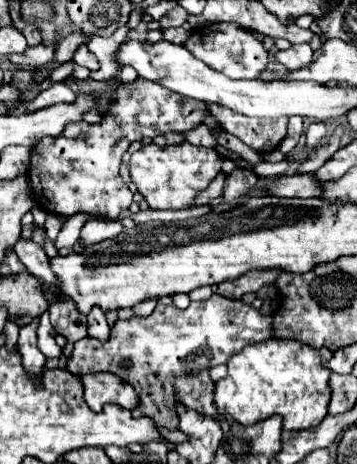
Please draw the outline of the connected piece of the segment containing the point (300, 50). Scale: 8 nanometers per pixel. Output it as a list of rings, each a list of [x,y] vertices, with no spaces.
[[[294,44],[288,50],[276,52],[276,62],[280,62],[286,70],[298,70],[306,66],[306,44]]]

